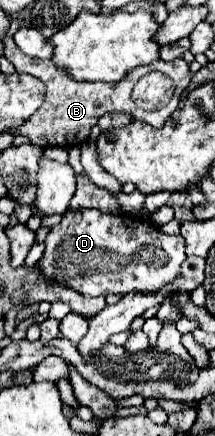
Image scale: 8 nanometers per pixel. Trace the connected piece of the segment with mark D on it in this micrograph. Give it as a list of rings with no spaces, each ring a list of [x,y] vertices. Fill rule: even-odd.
[[[96,208],[68,210],[46,240],[42,258],[36,264],[38,274],[62,288],[72,288],[82,296],[108,296],[144,292],[154,294],[166,288],[180,274],[186,258],[182,236],[168,236],[142,218],[128,214],[102,214]]]

